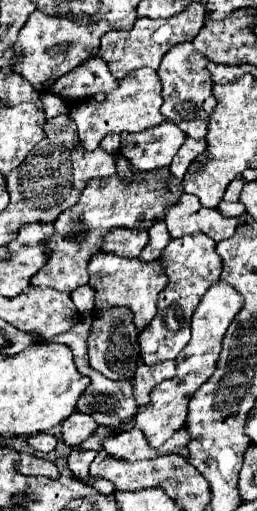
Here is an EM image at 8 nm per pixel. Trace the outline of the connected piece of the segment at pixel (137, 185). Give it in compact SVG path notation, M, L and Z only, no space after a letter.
M166 168L146 174L134 170L134 180L130 184L122 182L118 176L112 176L108 180L90 180L78 204L74 208L68 208L66 212L62 212L62 216L58 216L58 220L54 220L56 232L54 240L50 240L54 256L50 256L50 260L46 260L46 266L31 278L30 285L46 286L66 294L74 292L78 286L84 286L88 282L86 264L94 252L102 250L102 236L110 228L122 226L146 230L152 226L154 218L164 218L166 208L176 204L182 192L182 180L172 176L172 172Z

